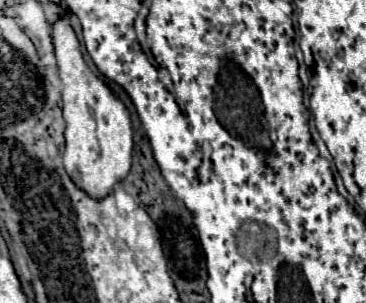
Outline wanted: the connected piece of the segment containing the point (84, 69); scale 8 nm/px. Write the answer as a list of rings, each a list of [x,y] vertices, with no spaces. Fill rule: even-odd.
[[[61,16],[55,20],[53,30],[51,30],[51,38],[53,38],[53,46],[55,46],[55,58],[57,58],[57,68],[59,68],[59,78],[63,82],[63,118],[67,124],[65,130],[65,152],[63,152],[63,166],[67,170],[67,174],[71,176],[71,180],[83,188],[85,192],[89,192],[93,198],[103,198],[107,196],[115,182],[123,180],[131,168],[131,154],[133,154],[133,130],[131,130],[131,116],[129,110],[125,108],[123,100],[87,66],[83,54],[81,54],[81,46],[77,40],[75,30],[71,28],[71,22],[67,16]]]

